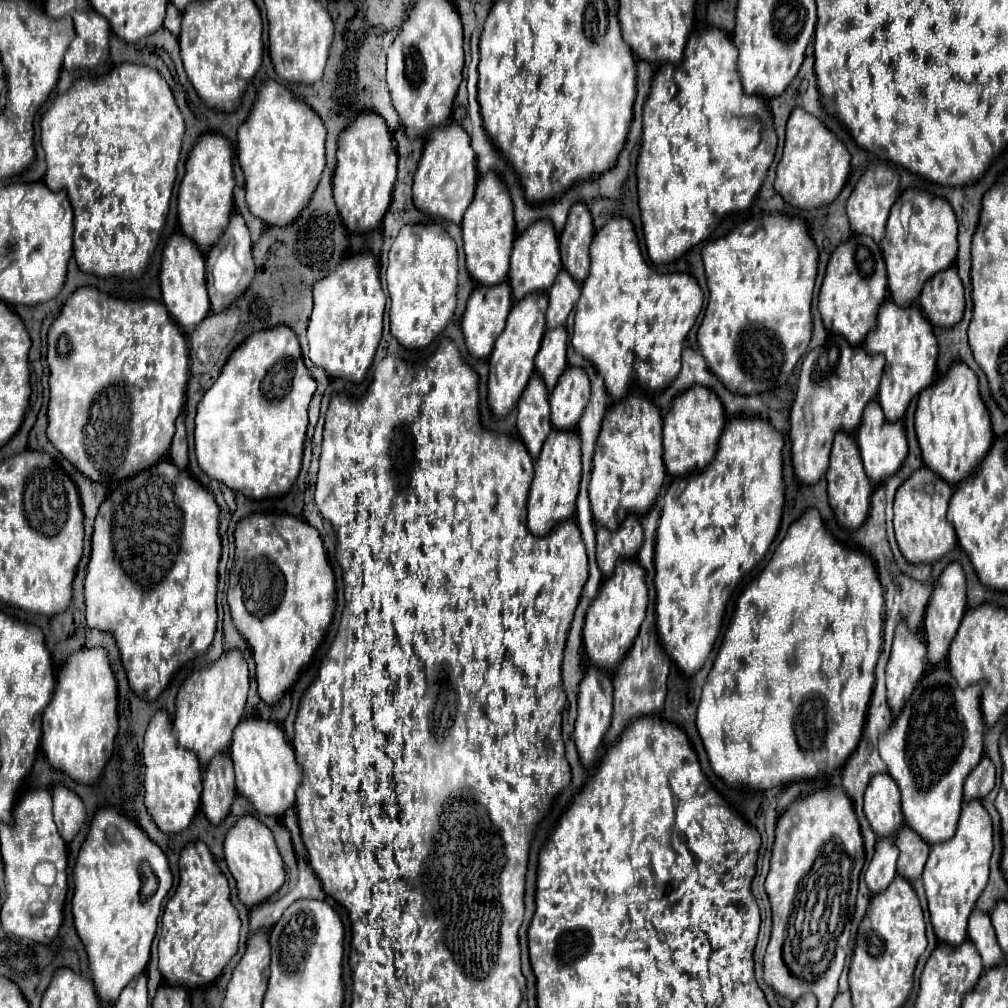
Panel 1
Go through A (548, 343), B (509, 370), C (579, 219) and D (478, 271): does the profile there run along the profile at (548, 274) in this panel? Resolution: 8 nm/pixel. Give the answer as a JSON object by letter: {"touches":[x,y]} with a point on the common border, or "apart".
{"A":"apart","B":{"touches":[530,293]},"C":{"touches":[559,252]},"D":{"touches":[510,256]}}

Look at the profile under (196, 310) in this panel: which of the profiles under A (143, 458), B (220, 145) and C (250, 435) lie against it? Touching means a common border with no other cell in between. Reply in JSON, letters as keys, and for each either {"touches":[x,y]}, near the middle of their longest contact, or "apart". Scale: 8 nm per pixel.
{"A":{"touches":[173,318]},"B":{"touches":[193,241]},"C":"apart"}

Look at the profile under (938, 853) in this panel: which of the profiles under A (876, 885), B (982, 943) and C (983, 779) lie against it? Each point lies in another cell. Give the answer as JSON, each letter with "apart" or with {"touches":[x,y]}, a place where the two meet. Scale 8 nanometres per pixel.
{"A":"apart","B":{"touches":[967,922]},"C":{"touches":[972,799]}}

